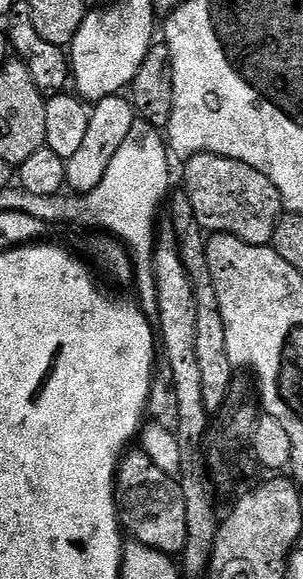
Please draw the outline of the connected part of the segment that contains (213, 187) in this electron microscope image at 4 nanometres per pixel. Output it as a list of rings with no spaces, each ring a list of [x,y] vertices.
[[[197,154],[185,166],[184,193],[189,195],[191,208],[206,232],[234,234],[239,240],[256,246],[270,245],[275,228],[283,213],[281,193],[263,172],[234,158],[218,154]]]

